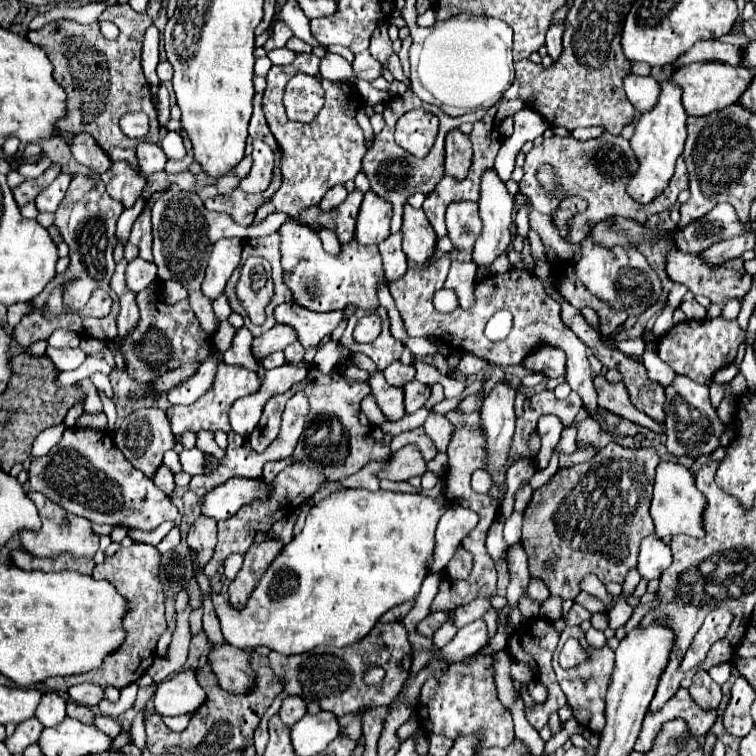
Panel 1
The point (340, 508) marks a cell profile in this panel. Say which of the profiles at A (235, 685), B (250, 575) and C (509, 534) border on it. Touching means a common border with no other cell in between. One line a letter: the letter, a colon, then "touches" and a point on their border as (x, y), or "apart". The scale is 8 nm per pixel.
A: touches (233, 645)
B: touches (258, 583)
C: apart

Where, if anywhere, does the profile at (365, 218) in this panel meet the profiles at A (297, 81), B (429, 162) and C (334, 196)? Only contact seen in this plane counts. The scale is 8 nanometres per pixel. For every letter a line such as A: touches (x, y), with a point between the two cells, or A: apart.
A: apart
B: touches (388, 204)
C: apart

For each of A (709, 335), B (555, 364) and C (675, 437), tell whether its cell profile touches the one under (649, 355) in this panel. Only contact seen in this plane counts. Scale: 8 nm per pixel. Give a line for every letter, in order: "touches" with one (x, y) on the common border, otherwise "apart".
A: touches (663, 360)
B: apart
C: touches (671, 380)

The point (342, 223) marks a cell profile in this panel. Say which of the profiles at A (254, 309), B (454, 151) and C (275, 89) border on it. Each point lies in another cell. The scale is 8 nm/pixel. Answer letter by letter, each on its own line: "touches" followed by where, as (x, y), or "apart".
A: apart
B: apart
C: touches (307, 209)

